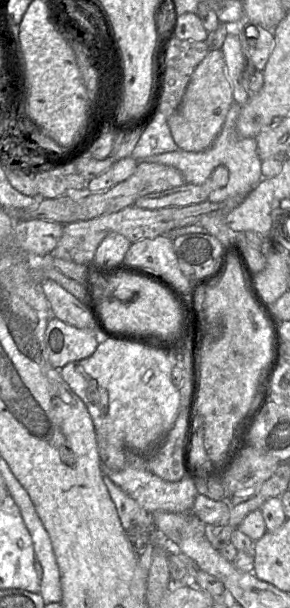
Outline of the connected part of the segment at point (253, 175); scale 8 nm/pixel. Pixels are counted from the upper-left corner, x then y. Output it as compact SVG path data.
M236 102L232 103L220 133L212 145L206 150L201 152L188 152L178 149L173 152L149 156L143 161L174 167L182 173L185 183L195 185L203 184L210 177L216 167L224 165L229 173L228 182L224 187L212 191L207 200L218 203L229 198L245 198L263 179L263 176L261 173L262 160L257 153L255 138L242 138L236 131L236 123L241 107L242 106Z

